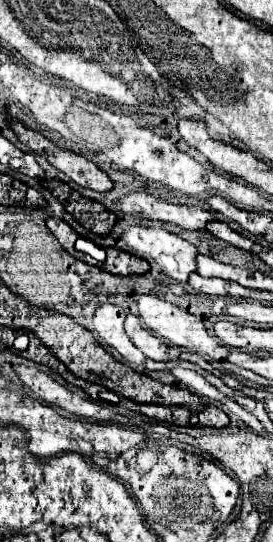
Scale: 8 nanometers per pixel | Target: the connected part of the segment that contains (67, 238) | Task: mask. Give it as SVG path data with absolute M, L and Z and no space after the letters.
M48 217L46 223L48 223L48 229L54 233L54 237L60 241L60 245L62 245L70 255L74 255L74 257L78 257L78 259L82 259L82 261L86 259L84 253L78 253L78 251L74 249L74 239L78 237L78 233L76 233L68 223L64 223L64 221L56 219L56 217Z

